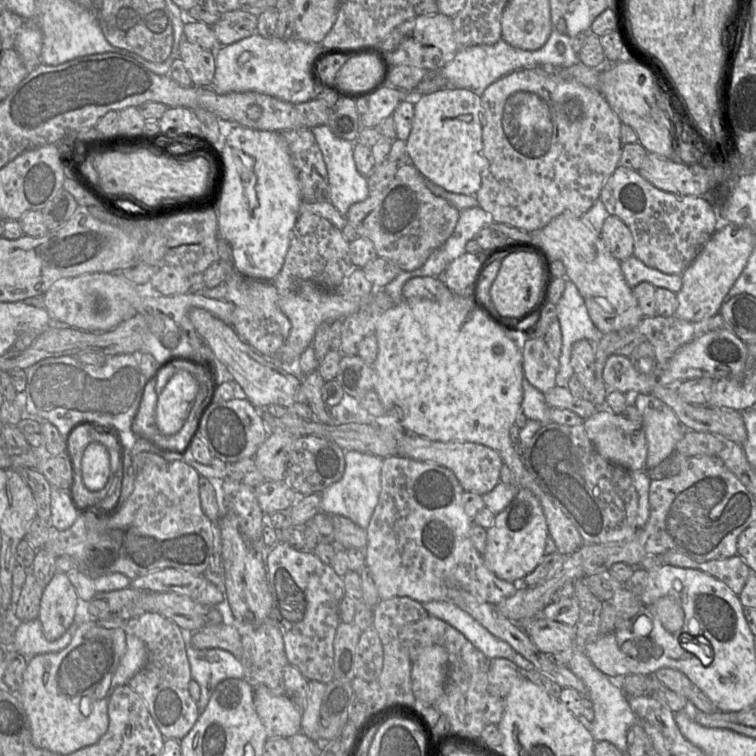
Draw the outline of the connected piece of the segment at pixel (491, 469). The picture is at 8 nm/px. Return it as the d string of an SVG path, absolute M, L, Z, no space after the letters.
M408 431L400 432L396 441L397 455L448 468L454 473L464 491L483 495L493 490L500 481L500 471L504 462L497 451L483 444L430 440Z

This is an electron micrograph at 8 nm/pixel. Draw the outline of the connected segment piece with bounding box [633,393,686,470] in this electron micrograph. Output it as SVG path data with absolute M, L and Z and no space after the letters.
M651 394L633 396L633 404L642 415L648 452L646 470L658 466L675 452L677 442L685 428L673 410L662 400Z

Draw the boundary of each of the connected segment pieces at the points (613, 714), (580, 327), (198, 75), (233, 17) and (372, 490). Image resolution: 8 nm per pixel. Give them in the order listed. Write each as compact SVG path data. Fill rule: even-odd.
M576 647L567 666L587 686L588 698L593 703L595 713L590 727L590 733L594 740L606 740L615 745L621 752L626 753L626 733L628 728L636 723L636 715L632 711L627 697L619 686L619 679L621 678L613 678L605 675L593 665L584 653L584 650Z
M567 279L562 297L556 306L562 332L556 386L568 388L568 381L575 374L570 362L573 344L582 339L598 343L604 334L592 322L585 301L571 280Z
M183 36L179 45L179 58L184 62L194 86L211 86L215 74L215 51L204 50Z
M249 10L223 11L212 29L220 46L227 46L255 34L257 22L258 15Z
M344 450L344 456L345 471L343 476L320 492L321 511L329 515L344 516L366 530L380 496L383 459L355 450Z

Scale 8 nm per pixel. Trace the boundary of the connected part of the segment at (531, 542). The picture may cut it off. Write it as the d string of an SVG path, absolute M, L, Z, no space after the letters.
M520 488L513 501L496 514L490 528L486 529L486 548L482 554L485 566L498 578L513 583L531 573L545 555L546 539L549 536L548 525L538 498L527 488Z

